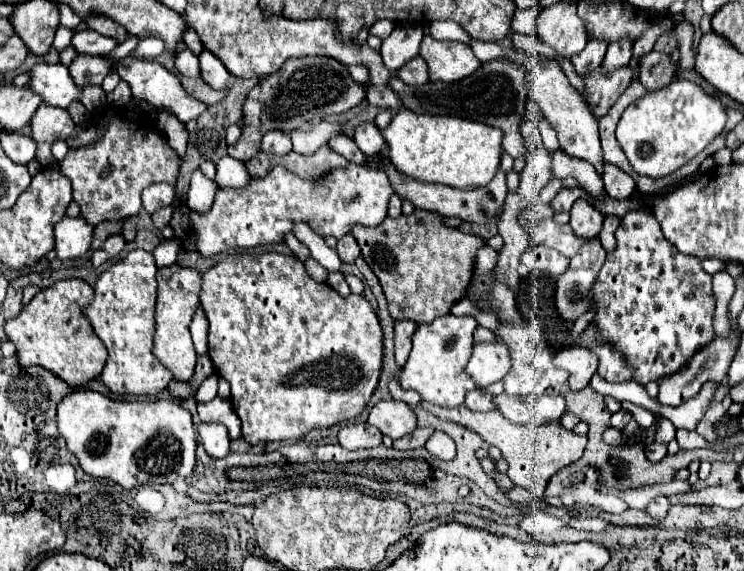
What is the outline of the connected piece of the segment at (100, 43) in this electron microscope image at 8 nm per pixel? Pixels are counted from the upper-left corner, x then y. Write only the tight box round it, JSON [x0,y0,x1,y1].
[73,30,118,56]

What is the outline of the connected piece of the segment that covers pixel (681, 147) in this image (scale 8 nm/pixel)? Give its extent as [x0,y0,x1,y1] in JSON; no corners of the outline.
[617,80,727,178]

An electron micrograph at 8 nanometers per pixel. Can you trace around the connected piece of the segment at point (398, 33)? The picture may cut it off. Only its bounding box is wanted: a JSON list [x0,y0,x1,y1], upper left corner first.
[381,24,423,74]

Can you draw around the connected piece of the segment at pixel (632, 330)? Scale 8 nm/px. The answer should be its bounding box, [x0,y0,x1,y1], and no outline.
[591,210,715,384]

